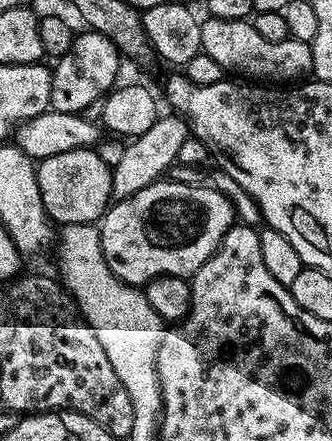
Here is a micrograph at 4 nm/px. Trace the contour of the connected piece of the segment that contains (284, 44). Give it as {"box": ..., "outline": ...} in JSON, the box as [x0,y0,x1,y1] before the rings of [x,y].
{"box":[201,19,313,86],"outline":[[[204,19],[201,23],[201,46],[202,52],[209,54],[209,58],[214,58],[224,73],[251,82],[295,86],[306,81],[313,73],[313,50],[310,44],[290,38],[281,42],[268,42],[261,38],[261,34],[257,34],[254,23],[247,20]]]}

